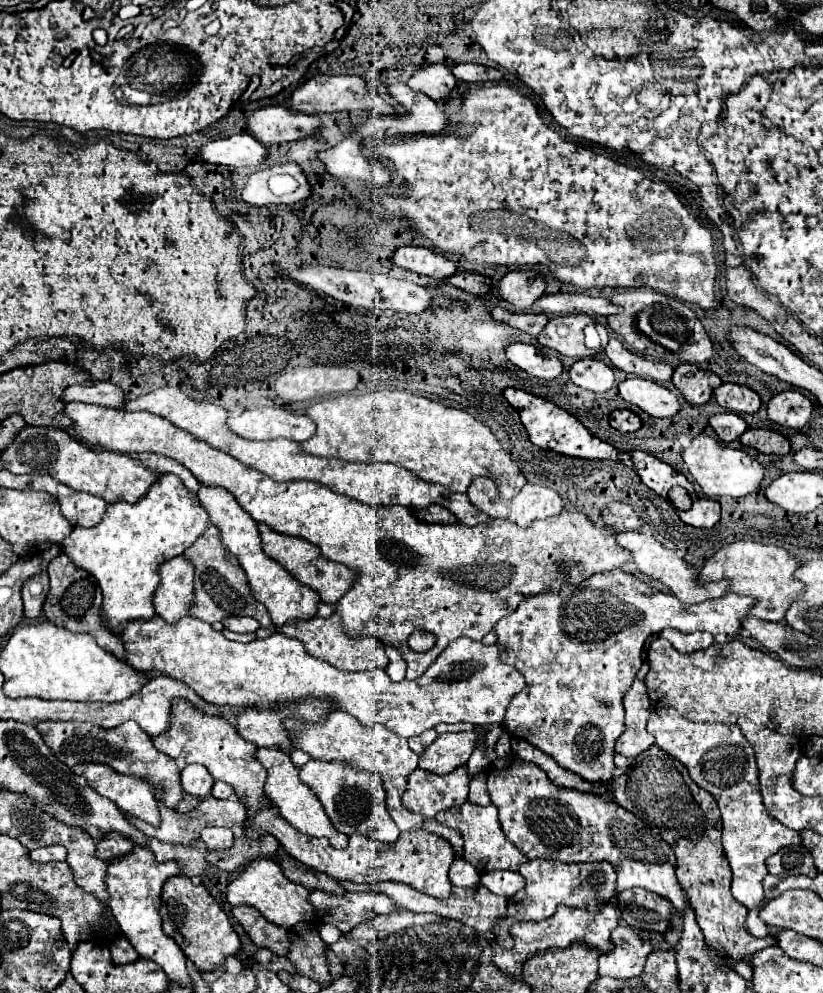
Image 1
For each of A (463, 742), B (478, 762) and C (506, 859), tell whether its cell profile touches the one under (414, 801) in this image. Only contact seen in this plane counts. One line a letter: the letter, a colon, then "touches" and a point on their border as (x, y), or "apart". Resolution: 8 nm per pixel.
A: touches (440, 774)
B: touches (468, 771)
C: touches (451, 808)

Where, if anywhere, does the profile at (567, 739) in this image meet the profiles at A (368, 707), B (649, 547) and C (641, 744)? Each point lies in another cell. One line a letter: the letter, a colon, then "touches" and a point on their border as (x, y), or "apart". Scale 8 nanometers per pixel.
A: touches (518, 670)
B: touches (700, 601)
C: touches (624, 715)

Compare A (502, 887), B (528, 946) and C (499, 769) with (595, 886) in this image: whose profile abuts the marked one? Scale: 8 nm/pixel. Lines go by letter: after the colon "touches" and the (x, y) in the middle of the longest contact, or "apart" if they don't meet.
A: touches (524, 884)
B: touches (545, 919)
C: touches (582, 862)

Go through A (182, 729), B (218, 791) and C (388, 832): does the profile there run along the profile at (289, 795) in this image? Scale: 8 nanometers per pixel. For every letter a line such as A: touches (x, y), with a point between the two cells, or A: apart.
A: touches (266, 776)
B: apart
C: touches (321, 804)

